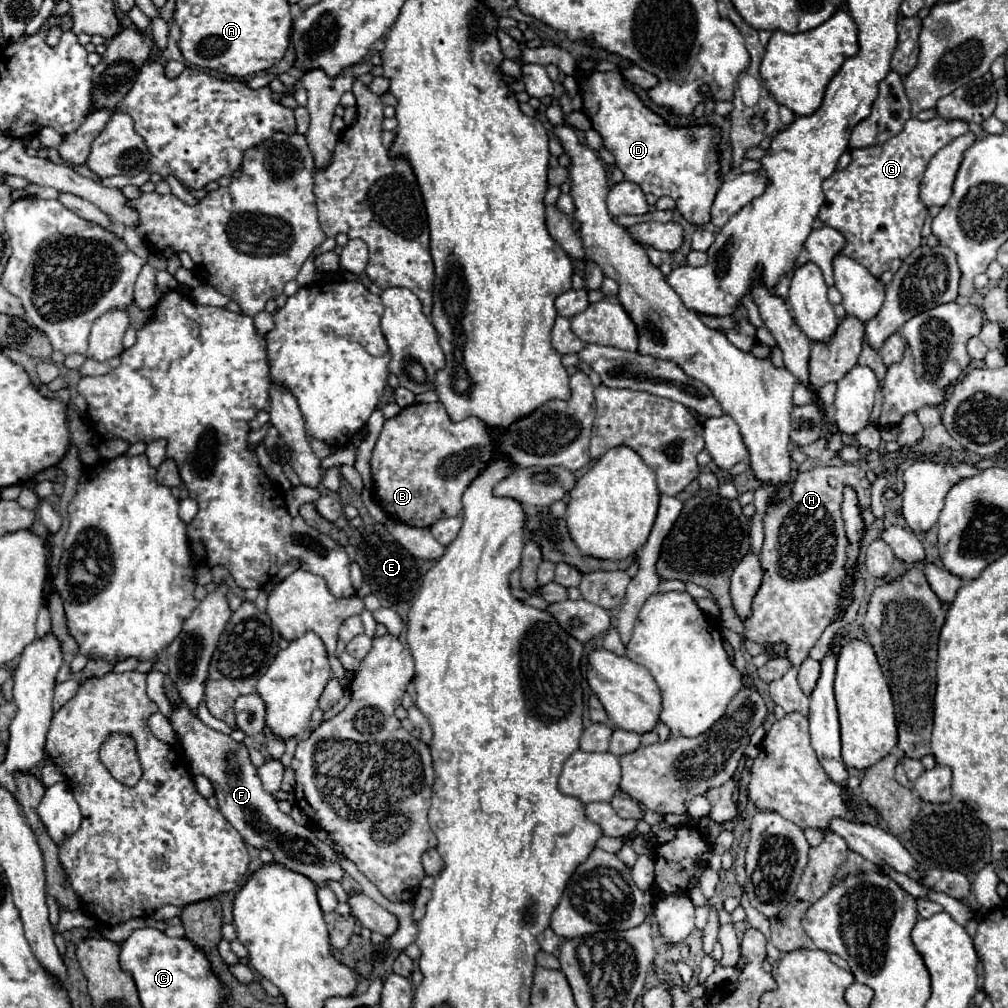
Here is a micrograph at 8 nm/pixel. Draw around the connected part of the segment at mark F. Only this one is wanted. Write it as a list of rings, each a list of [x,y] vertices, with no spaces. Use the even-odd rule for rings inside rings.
[[[186,705],[172,711],[170,723],[180,737],[190,773],[202,773],[214,785],[214,797],[218,799],[218,811],[232,823],[232,827],[242,835],[242,839],[256,849],[270,849],[274,861],[290,871],[302,873],[316,885],[326,887],[326,881],[340,881],[344,871],[336,861],[336,853],[322,843],[312,829],[298,825],[290,815],[282,813],[274,797],[264,791],[258,769],[252,765],[248,749],[244,743],[234,741],[230,735],[206,727],[198,717],[190,713]]]

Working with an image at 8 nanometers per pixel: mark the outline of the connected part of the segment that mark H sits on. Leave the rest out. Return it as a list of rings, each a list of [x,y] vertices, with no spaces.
[[[844,463],[840,467],[816,467],[804,473],[798,473],[798,477],[790,485],[790,497],[778,501],[774,493],[766,505],[764,545],[760,553],[764,579],[758,593],[752,599],[752,615],[744,619],[744,633],[746,633],[746,639],[762,643],[762,645],[776,645],[776,643],[786,645],[786,657],[790,659],[792,667],[782,678],[772,681],[768,685],[768,691],[770,691],[772,701],[788,713],[798,711],[802,715],[808,715],[810,699],[798,687],[796,675],[798,675],[800,663],[808,657],[808,651],[820,639],[824,627],[834,621],[834,611],[838,611],[838,595],[842,593],[842,583],[846,579],[846,547],[850,545],[850,541],[846,539],[844,519],[840,511],[842,491],[846,487],[852,487],[856,491],[859,506],[862,509],[862,489],[864,489],[864,499],[870,499],[870,481],[866,479],[864,469],[860,469],[854,463]]]

